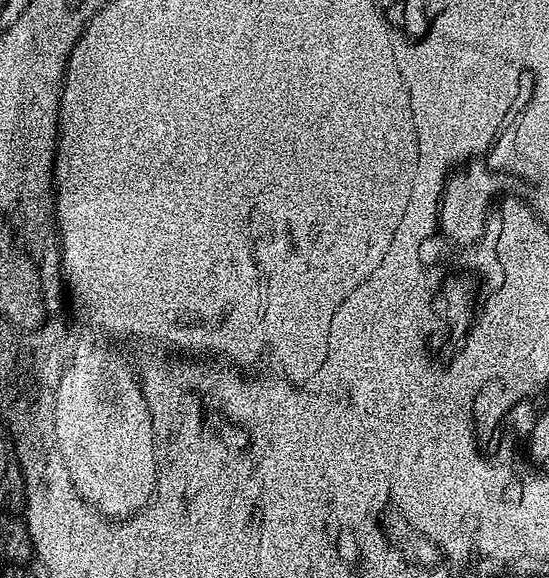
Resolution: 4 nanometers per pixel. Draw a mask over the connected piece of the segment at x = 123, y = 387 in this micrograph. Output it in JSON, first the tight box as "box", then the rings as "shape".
{"box":[54,351,156,519],"shape":[[[92,351],[89,355],[80,355],[65,366],[54,409],[54,425],[58,449],[62,449],[64,467],[70,469],[70,481],[74,481],[74,489],[87,503],[92,504],[101,515],[110,519],[126,519],[130,515],[148,506],[154,487],[150,475],[144,471],[136,472],[139,467],[156,466],[156,442],[152,432],[150,409],[146,405],[146,397],[141,380],[119,359],[108,351]]]}

